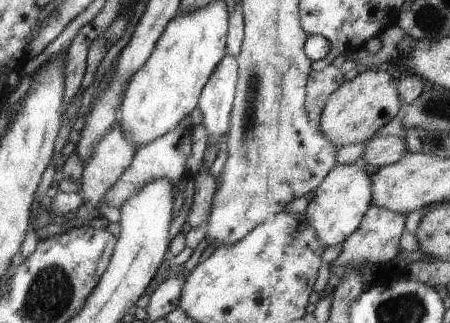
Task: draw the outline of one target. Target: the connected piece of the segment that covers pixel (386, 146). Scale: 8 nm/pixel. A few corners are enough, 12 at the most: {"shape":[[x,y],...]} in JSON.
{"shape":[[402,134],[377,135],[366,143],[361,160],[380,168],[407,152]]}

